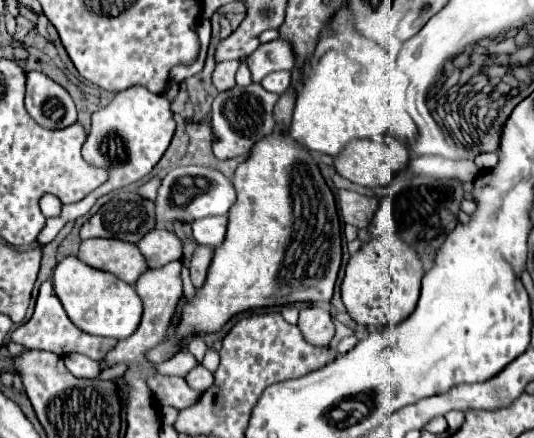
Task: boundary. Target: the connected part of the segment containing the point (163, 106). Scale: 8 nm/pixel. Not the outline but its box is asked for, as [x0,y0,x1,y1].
[38,86,176,244]

